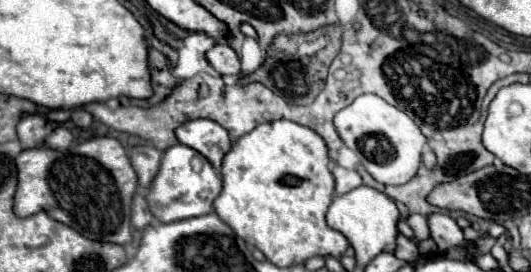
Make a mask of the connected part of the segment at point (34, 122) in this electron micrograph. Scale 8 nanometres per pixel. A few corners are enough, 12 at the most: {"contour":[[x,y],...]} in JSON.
{"contour":[[25,114],[17,124],[23,148],[41,146],[53,124],[39,114]]}

